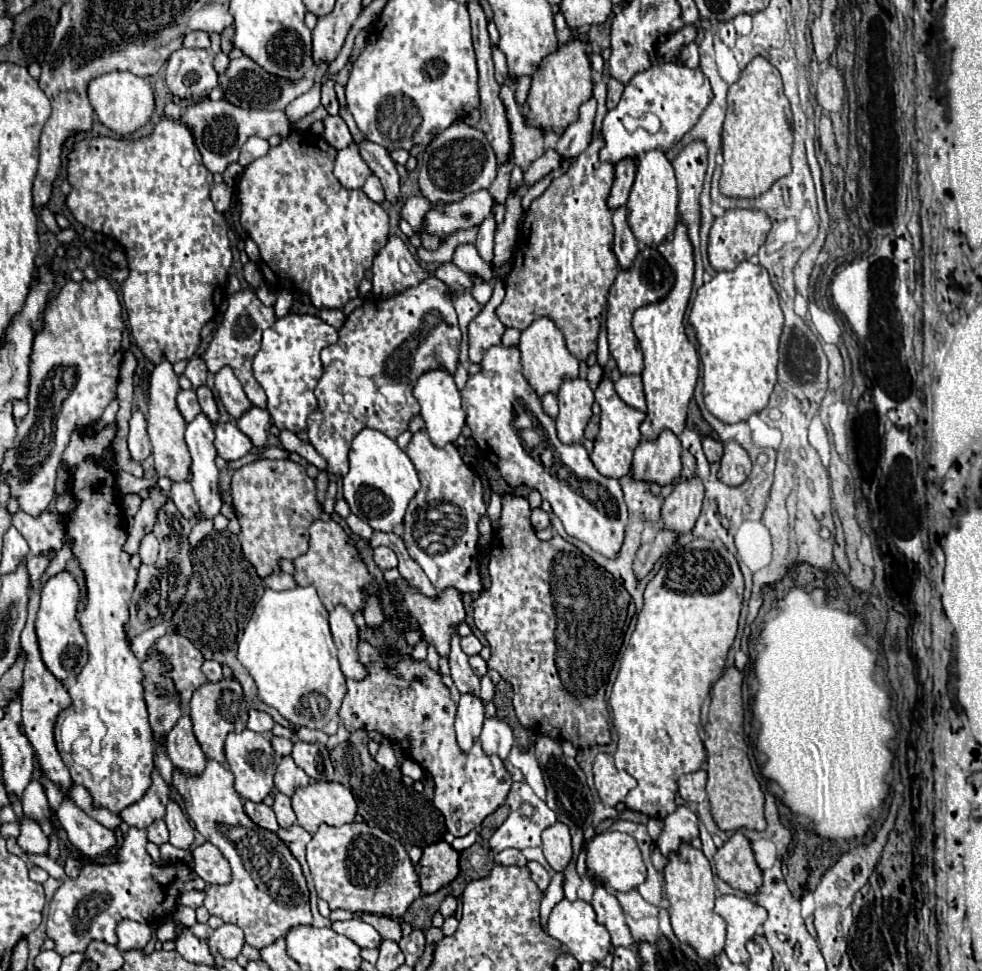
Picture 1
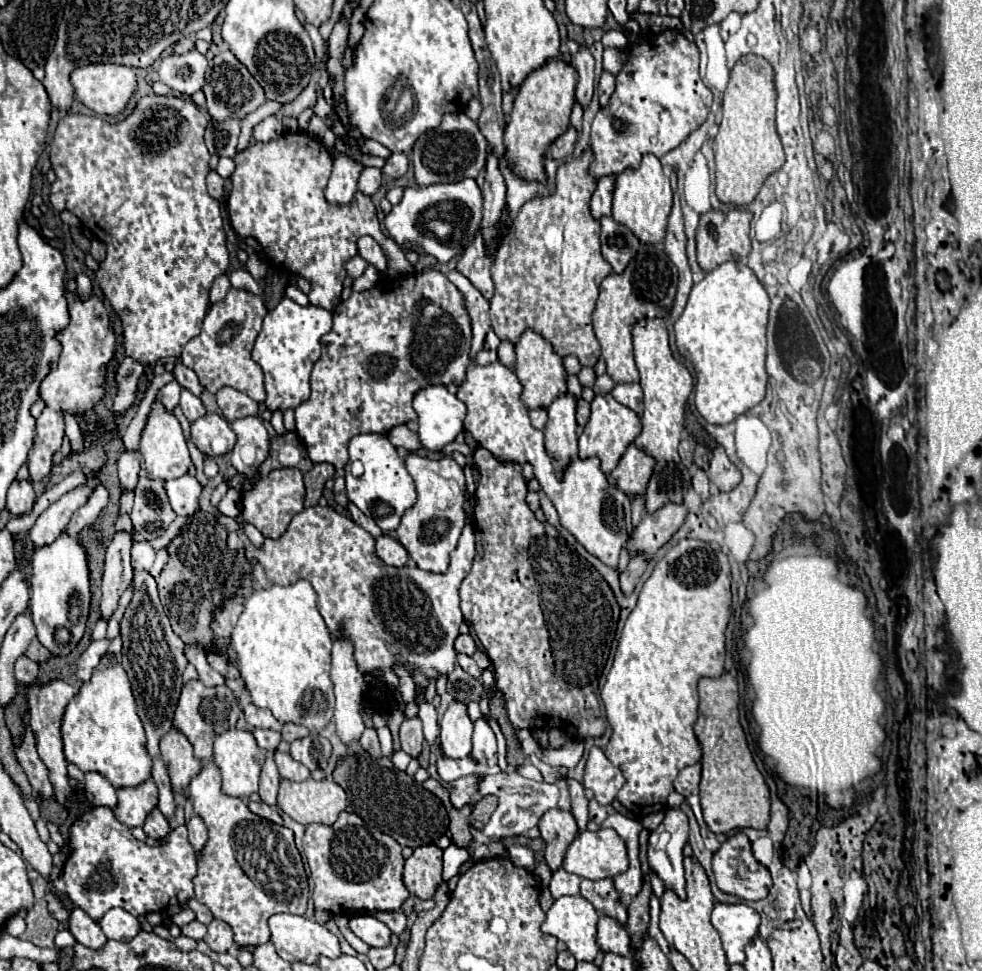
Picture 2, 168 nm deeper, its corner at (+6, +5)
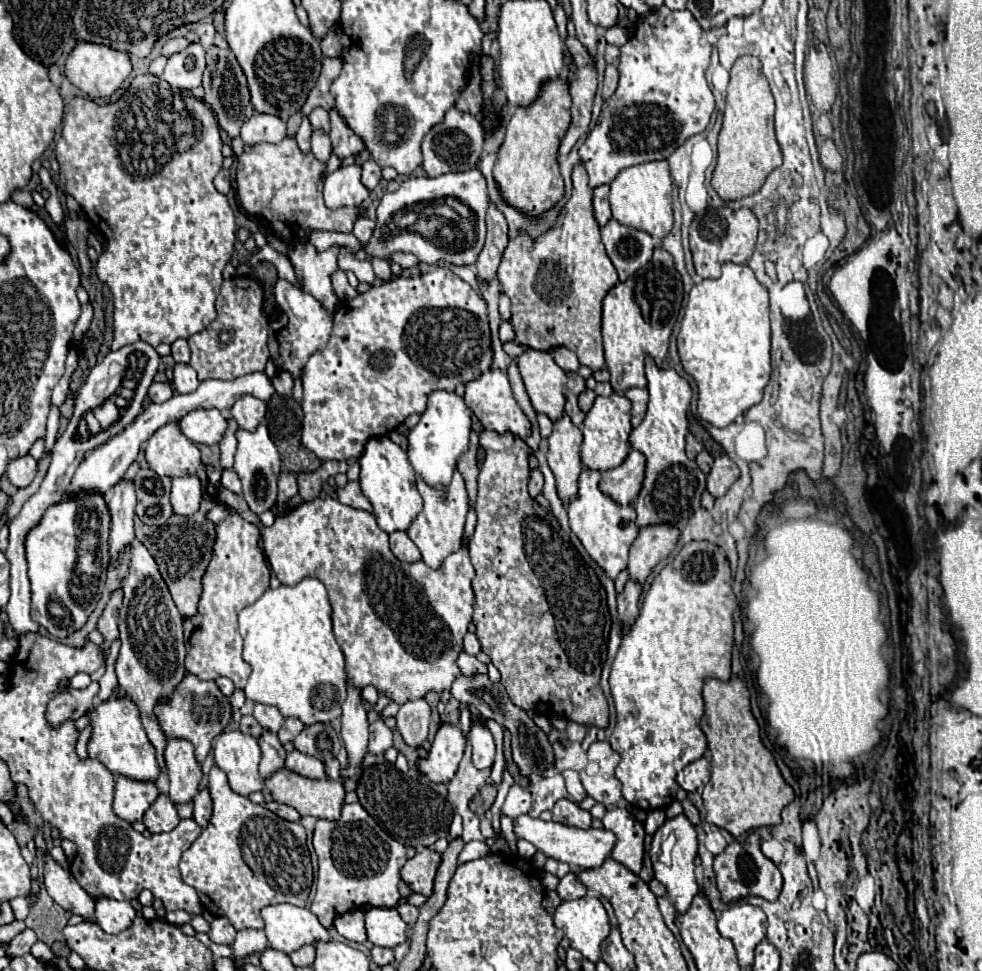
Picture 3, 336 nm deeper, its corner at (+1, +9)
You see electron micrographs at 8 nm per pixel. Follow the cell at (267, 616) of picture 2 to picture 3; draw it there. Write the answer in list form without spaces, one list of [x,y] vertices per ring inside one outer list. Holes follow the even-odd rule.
[[[303,578],[295,586],[279,586],[265,594],[239,614],[239,632],[245,640],[243,660],[251,666],[251,676],[245,686],[245,696],[259,704],[277,706],[281,714],[299,718],[305,726],[331,722],[341,716],[341,704],[347,696],[345,688],[345,656],[331,630],[331,606],[325,586],[315,578]]]

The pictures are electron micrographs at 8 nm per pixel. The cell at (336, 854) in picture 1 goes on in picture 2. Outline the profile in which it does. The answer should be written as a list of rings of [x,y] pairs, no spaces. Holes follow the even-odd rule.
[[[342,812],[330,826],[310,824],[304,834],[304,852],[314,878],[312,900],[316,910],[326,910],[330,914],[344,914],[348,910],[366,914],[378,910],[392,912],[410,896],[402,882],[402,846],[392,836],[368,828],[356,814]]]

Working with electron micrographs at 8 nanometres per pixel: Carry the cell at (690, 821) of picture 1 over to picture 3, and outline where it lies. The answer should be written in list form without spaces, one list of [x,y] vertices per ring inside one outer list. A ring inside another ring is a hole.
[[[679,814],[677,818],[667,820],[667,822],[655,832],[653,844],[651,844],[651,852],[649,852],[649,854],[651,854],[655,878],[667,888],[667,896],[673,900],[675,910],[677,910],[679,914],[683,914],[683,912],[691,906],[693,896],[699,892],[699,884],[697,884],[695,874],[693,874],[693,868],[695,868],[693,860],[695,860],[695,856],[697,856],[697,834],[695,834],[695,828],[693,828],[693,824],[687,820],[685,814]],[[671,832],[675,832],[677,844],[675,844],[675,848],[673,848],[673,852],[671,852],[671,858],[673,858],[673,860],[671,860],[671,866],[665,866],[665,864],[661,864],[661,862],[657,860],[657,858],[659,858],[659,844],[661,844]]]

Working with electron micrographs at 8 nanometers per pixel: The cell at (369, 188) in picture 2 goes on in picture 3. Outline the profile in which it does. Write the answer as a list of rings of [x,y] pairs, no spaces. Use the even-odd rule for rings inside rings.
[[[367,160],[367,162],[363,162],[363,174],[361,174],[361,182],[369,188],[369,190],[373,190],[377,184],[379,184],[379,180],[381,180],[381,168],[375,164],[375,160]]]

